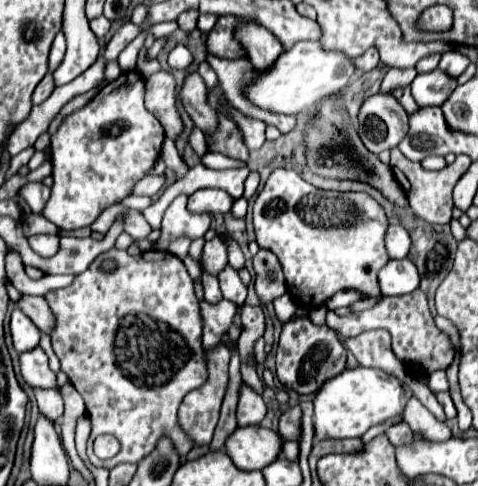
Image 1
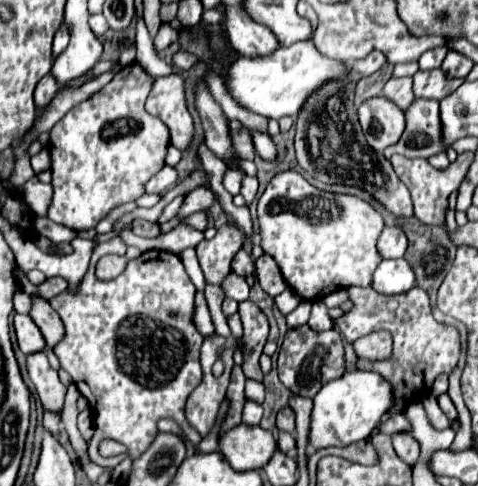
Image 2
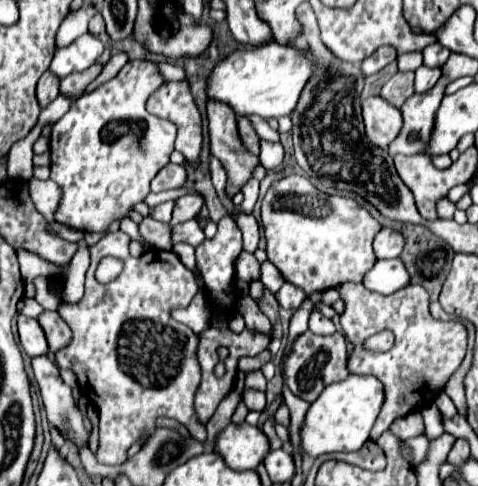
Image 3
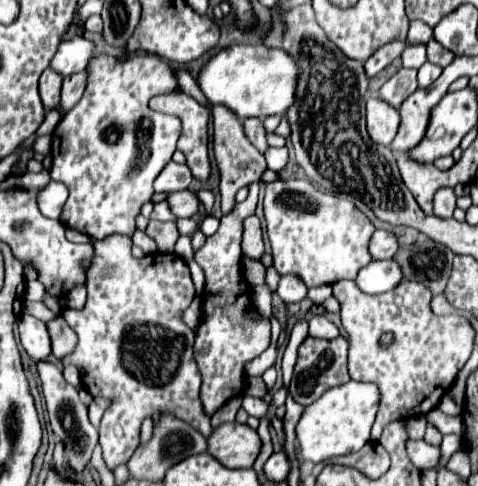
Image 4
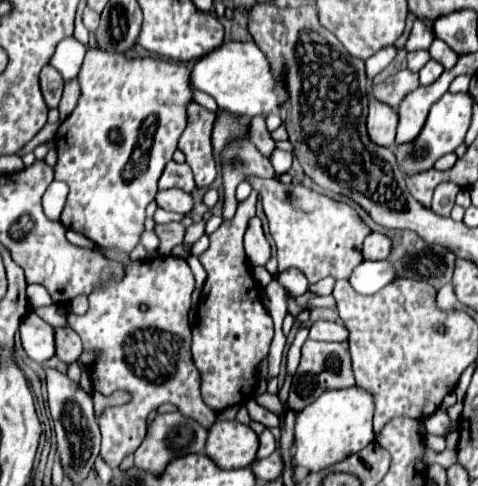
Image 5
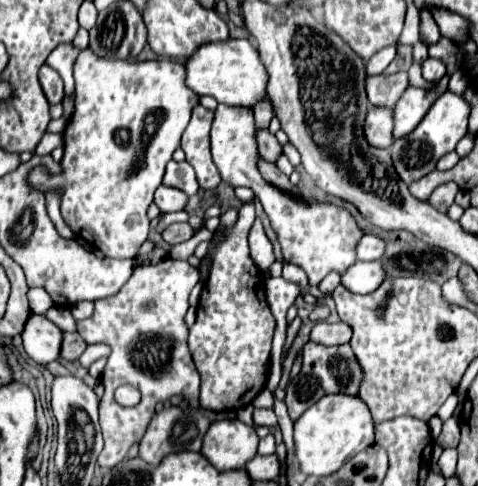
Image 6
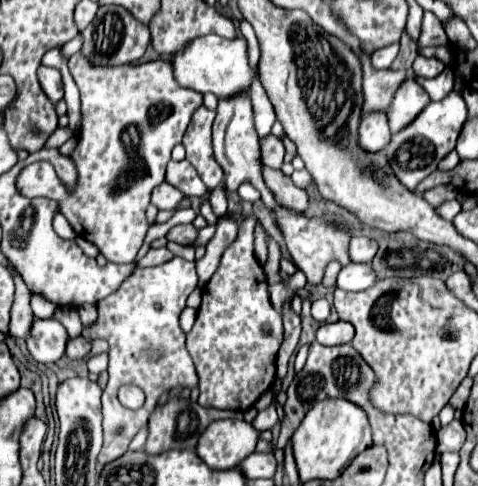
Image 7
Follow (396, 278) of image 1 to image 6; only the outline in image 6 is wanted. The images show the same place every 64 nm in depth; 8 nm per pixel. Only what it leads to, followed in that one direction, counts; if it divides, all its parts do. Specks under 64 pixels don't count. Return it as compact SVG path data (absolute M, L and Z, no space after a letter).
M356 262L342 276L342 284L356 294L372 294L386 280L382 262Z

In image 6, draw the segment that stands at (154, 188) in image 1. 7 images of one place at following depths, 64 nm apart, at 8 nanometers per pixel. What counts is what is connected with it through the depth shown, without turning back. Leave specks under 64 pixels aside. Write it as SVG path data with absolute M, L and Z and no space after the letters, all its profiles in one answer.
M174 160L168 162L162 184L178 188L178 190L186 192L188 196L196 194L200 188L196 182L196 176L194 176L194 168L188 162L174 162Z

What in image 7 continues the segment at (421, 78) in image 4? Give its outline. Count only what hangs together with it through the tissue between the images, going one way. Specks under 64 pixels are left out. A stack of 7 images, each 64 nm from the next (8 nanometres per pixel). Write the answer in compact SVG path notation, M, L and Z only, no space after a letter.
M418 56L416 60L414 60L414 72L418 74L418 76L422 76L422 78L434 78L434 76L438 76L446 66L440 62L440 60L436 60L436 58L426 58L426 56Z

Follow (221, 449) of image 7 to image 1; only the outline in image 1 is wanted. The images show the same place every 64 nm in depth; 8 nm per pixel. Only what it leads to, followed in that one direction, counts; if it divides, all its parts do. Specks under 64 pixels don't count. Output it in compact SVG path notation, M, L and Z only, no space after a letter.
M262 426L236 428L226 440L228 456L240 470L264 470L282 452L282 436Z

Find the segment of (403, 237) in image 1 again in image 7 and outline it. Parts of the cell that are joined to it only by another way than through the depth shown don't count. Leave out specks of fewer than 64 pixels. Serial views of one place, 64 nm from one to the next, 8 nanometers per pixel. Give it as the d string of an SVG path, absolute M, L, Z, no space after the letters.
M358 236L350 242L350 258L352 262L372 262L378 252L378 242L366 236Z

